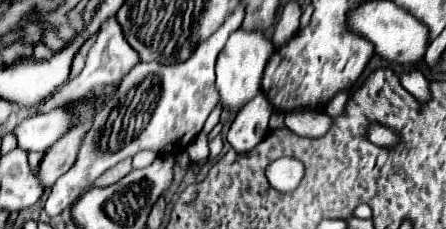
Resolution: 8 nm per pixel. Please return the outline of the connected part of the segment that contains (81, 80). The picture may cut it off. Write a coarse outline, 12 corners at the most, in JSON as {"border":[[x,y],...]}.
{"border":[[117,18],[103,22],[81,74],[37,106],[51,112],[121,82],[139,54]]}

